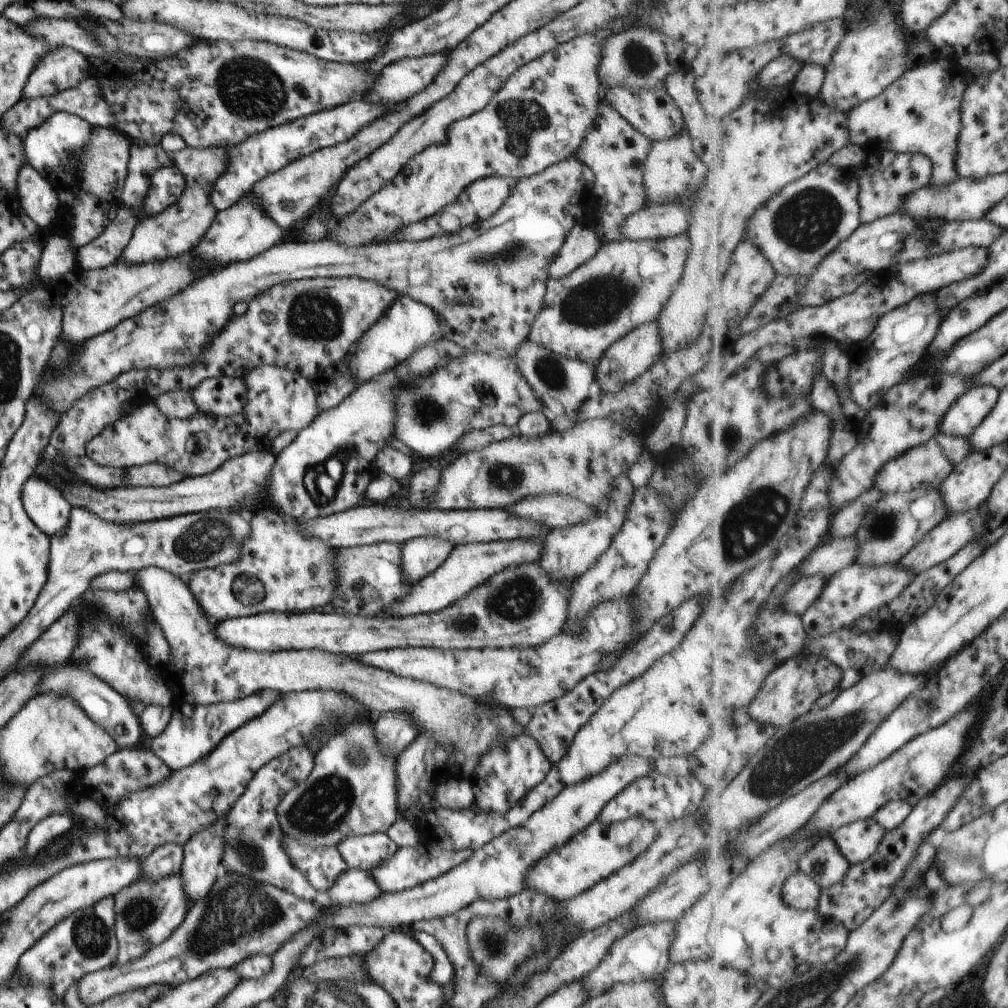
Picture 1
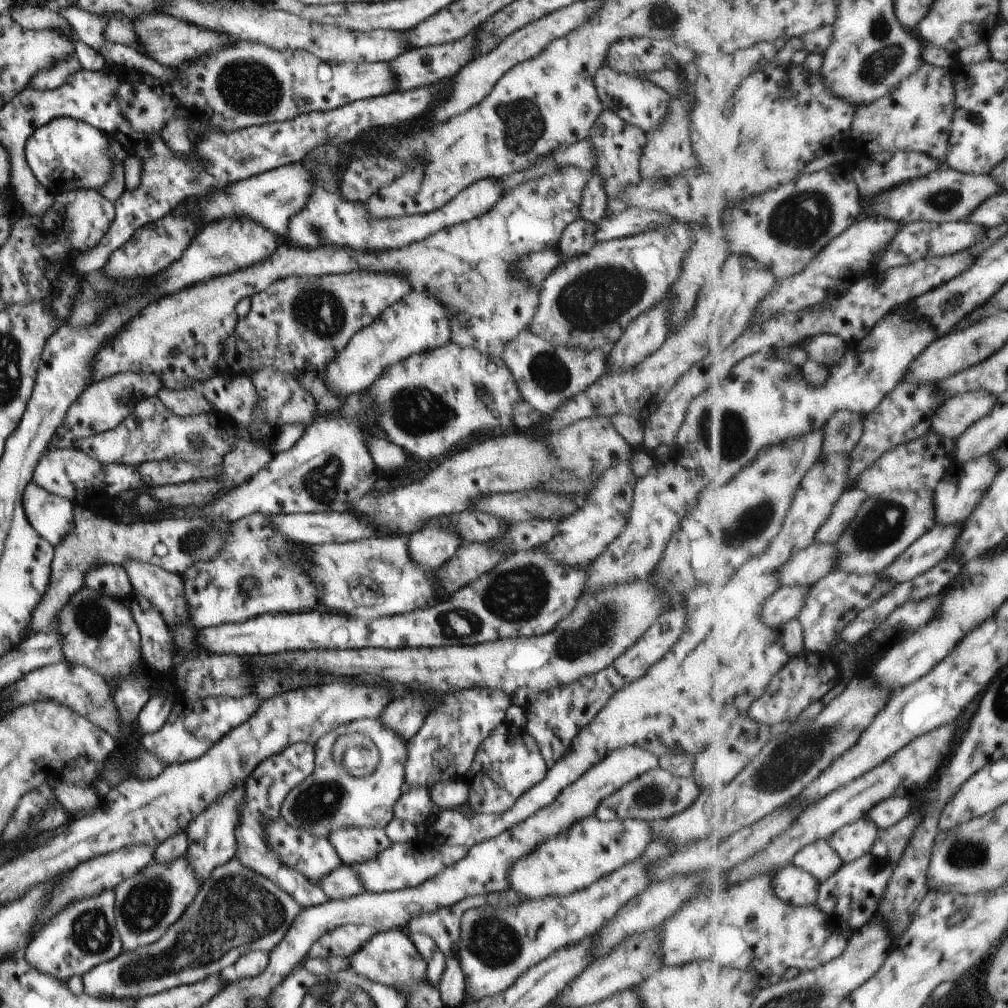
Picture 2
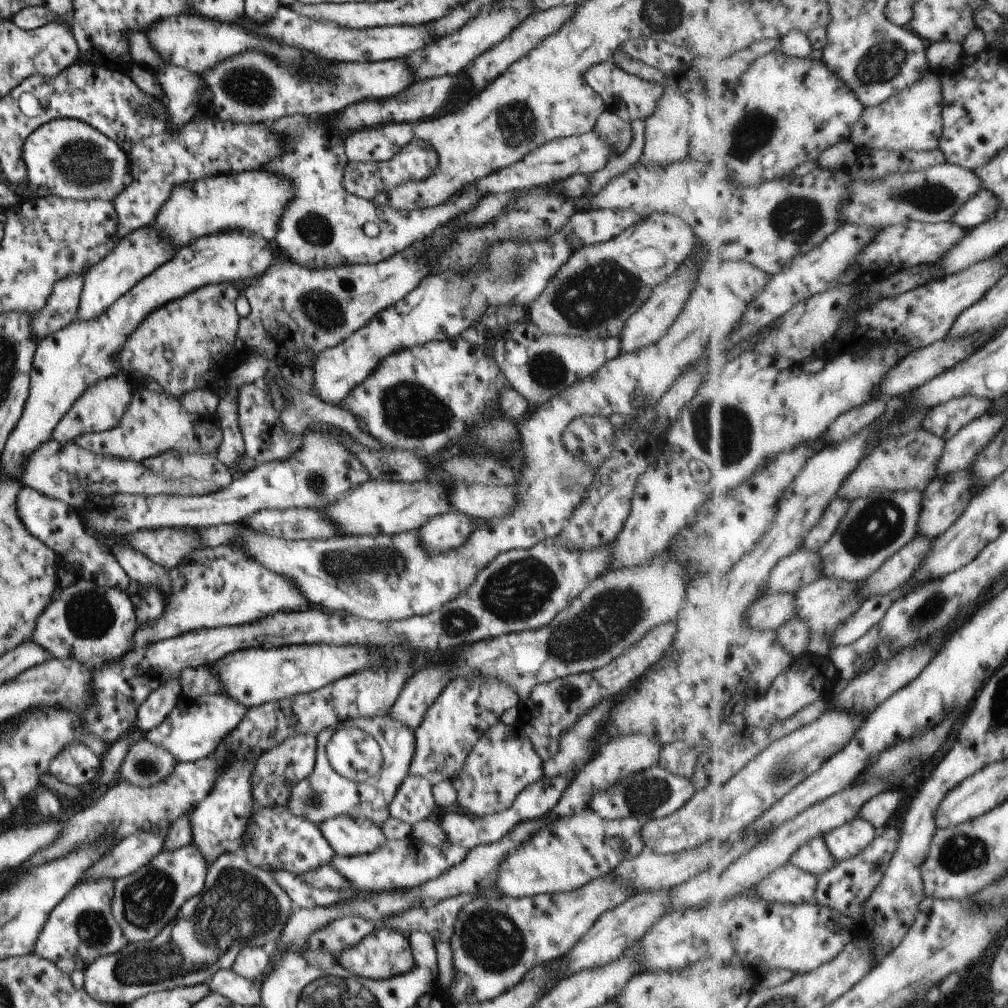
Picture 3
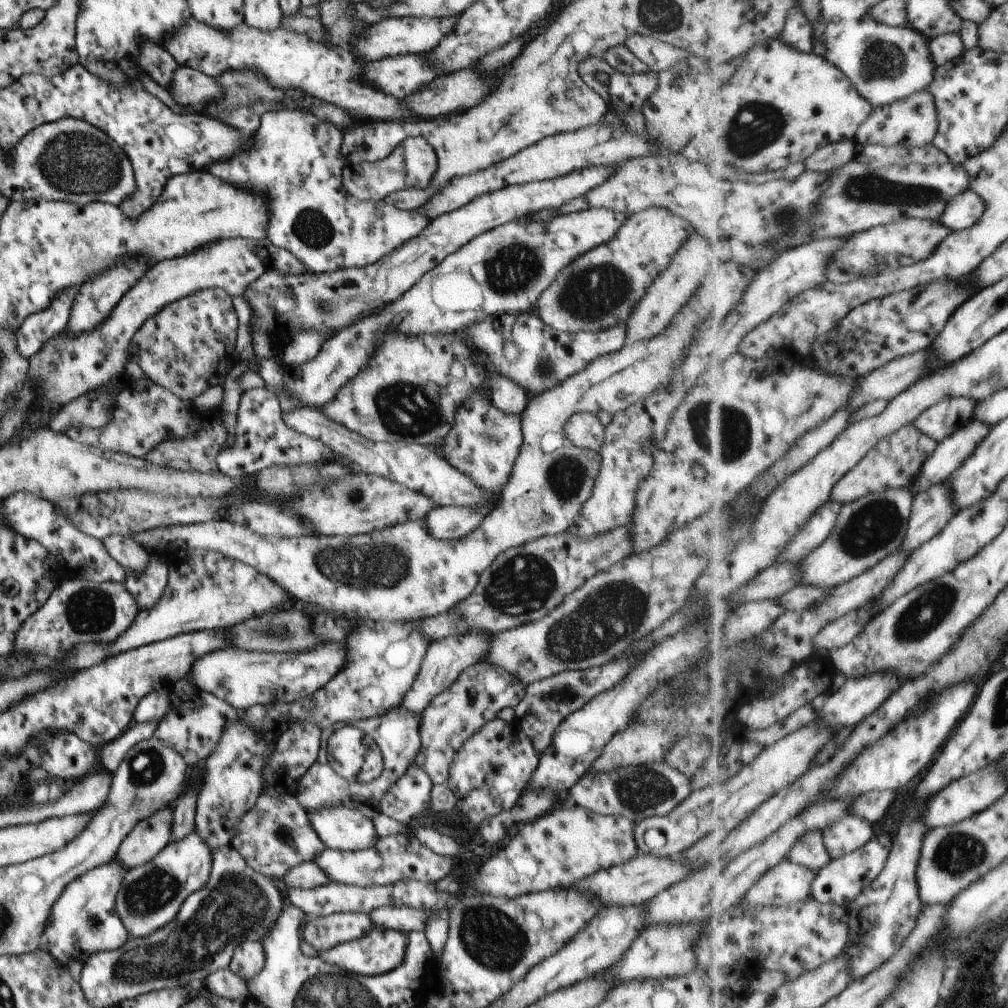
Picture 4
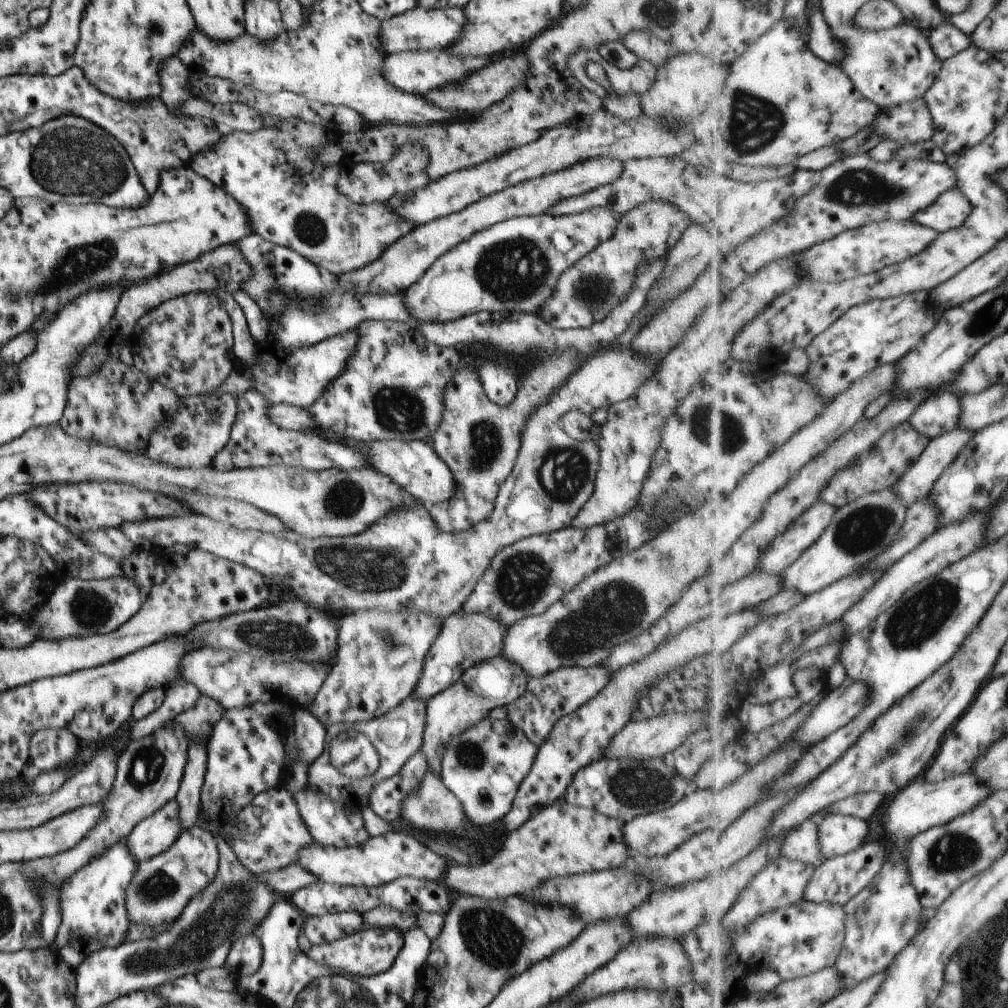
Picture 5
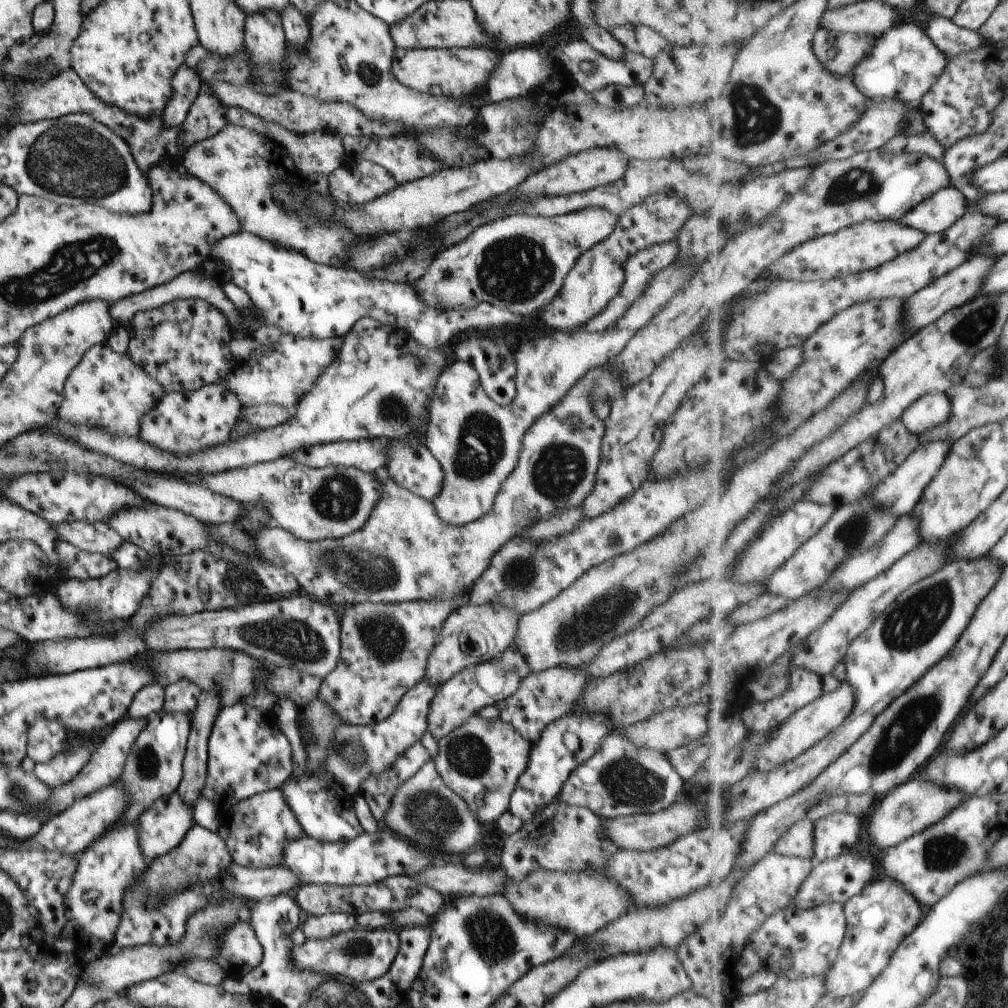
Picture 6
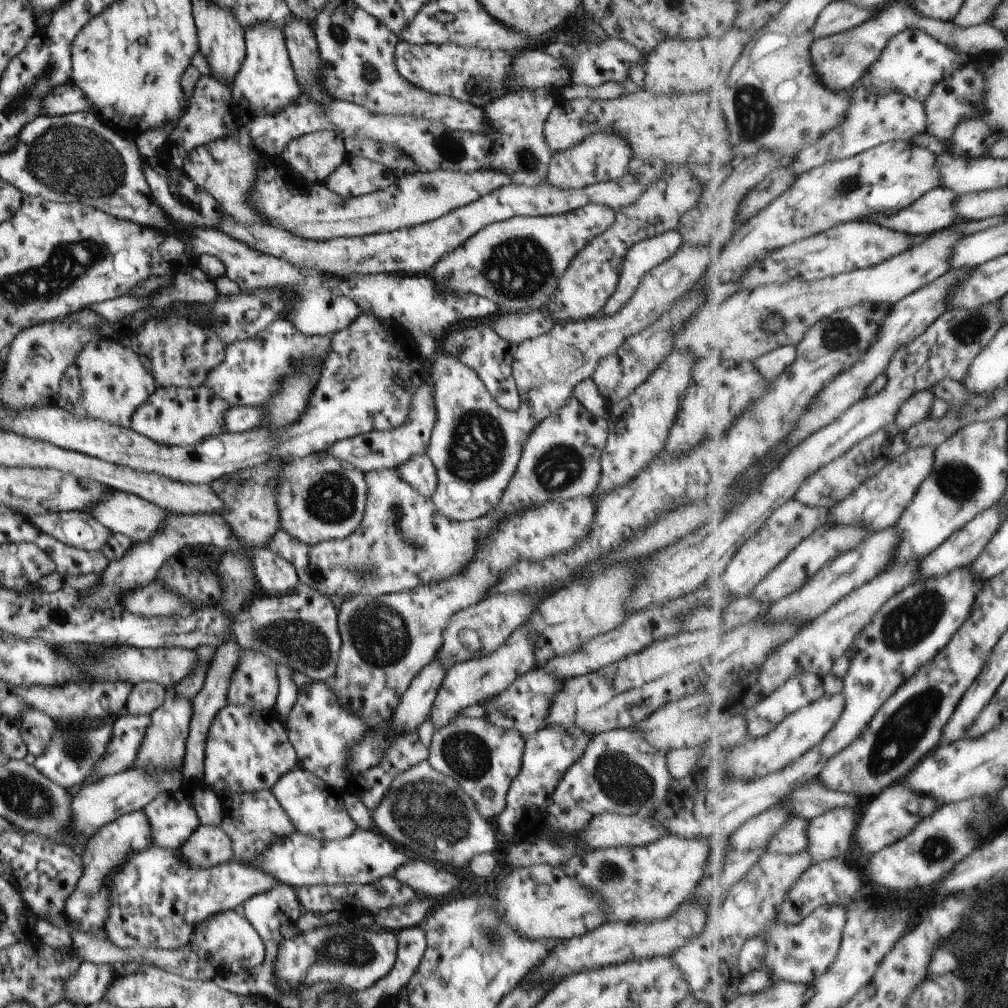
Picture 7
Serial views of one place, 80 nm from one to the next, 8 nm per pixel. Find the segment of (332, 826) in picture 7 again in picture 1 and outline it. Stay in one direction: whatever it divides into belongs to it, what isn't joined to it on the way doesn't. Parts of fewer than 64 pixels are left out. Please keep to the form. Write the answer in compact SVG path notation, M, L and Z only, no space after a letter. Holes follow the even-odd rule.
M371 833L344 838L335 847L349 869L365 872L386 861L397 849L387 833Z

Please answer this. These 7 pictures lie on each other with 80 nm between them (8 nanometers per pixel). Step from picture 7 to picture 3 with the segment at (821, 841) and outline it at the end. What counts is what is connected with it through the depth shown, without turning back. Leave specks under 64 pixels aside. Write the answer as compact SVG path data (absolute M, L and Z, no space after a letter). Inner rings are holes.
M860 816L823 837L836 860L844 861L862 853L877 836L875 826Z

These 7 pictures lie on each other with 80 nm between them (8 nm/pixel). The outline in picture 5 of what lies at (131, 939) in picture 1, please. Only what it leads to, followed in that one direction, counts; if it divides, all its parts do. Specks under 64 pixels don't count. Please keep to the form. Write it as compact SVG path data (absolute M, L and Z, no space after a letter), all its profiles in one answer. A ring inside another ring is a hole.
M197 824L181 831L168 849L136 864L135 872L127 884L123 904L126 917L135 925L161 927L175 920L187 901L200 893L215 876L218 850L215 838Z

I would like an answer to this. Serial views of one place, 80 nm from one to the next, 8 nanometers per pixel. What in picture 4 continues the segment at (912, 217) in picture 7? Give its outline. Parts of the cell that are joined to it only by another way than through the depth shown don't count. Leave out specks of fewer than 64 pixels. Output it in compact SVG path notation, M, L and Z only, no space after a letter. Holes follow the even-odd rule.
M967 191L950 200L941 221L954 231L971 228L977 224L986 211L986 202L977 191Z

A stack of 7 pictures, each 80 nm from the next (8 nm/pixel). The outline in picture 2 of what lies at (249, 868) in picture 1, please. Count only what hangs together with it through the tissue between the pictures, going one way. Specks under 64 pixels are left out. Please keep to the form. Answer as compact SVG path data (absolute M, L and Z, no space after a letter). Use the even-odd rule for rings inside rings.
M291 743L277 754L262 760L243 784L243 798L239 807L239 818L234 828L235 860L257 875L268 878L275 886L284 890L301 908L320 905L327 901L320 886L307 880L302 874L280 863L270 849L266 839L264 823L273 822L287 793L295 788L314 767L314 747L307 743Z

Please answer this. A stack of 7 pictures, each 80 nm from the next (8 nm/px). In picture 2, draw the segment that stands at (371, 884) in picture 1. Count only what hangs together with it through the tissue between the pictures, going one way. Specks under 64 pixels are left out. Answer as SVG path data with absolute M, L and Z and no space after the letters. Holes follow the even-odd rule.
M343 864L324 876L317 885L326 894L327 900L343 900L365 892L356 872L349 865Z

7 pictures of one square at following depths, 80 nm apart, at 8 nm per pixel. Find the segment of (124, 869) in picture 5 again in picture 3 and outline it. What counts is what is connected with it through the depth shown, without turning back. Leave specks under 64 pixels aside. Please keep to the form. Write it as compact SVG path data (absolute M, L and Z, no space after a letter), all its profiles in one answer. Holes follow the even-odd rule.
M109 879L81 881L49 913L39 931L31 954L52 962L63 974L83 971L96 958L112 955L127 944L120 928L110 913L114 883Z

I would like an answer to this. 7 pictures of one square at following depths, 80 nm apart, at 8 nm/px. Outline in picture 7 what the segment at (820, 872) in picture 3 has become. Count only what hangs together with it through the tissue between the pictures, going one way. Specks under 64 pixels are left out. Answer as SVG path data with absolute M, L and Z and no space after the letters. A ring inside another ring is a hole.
M794 817L779 830L779 834L769 844L770 853L799 854L809 849L809 821Z

